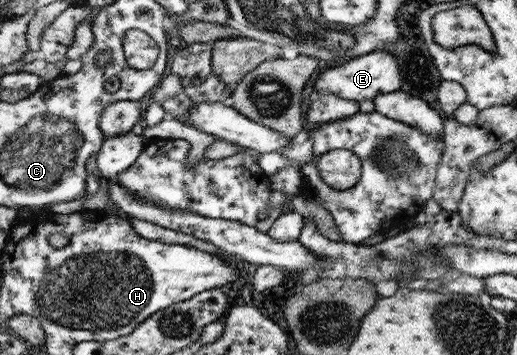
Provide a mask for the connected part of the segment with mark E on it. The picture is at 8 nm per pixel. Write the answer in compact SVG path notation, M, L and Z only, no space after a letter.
M372 50L370 53L317 74L313 88L322 94L337 94L340 98L355 100L358 103L362 100L372 101L380 94L388 94L400 88L400 68L392 54Z

